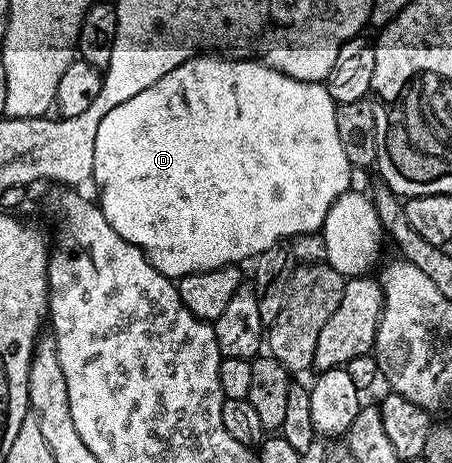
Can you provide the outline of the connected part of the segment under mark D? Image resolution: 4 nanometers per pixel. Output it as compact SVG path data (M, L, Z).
M220 53L195 55L193 59L178 65L178 69L170 69L166 77L154 81L150 89L142 89L142 93L130 97L130 101L114 105L114 109L102 117L94 137L94 173L91 177L91 182L96 183L100 190L98 205L106 221L114 225L114 233L141 247L154 269L158 269L168 279L179 281L190 273L243 264L243 259L259 257L266 249L277 246L281 241L290 241L298 233L320 231L330 205L334 205L334 201L338 201L338 197L345 195L353 186L354 168L350 161L346 161L342 141L338 137L337 106L324 83L298 81L278 69L266 66L259 59L225 57Z

